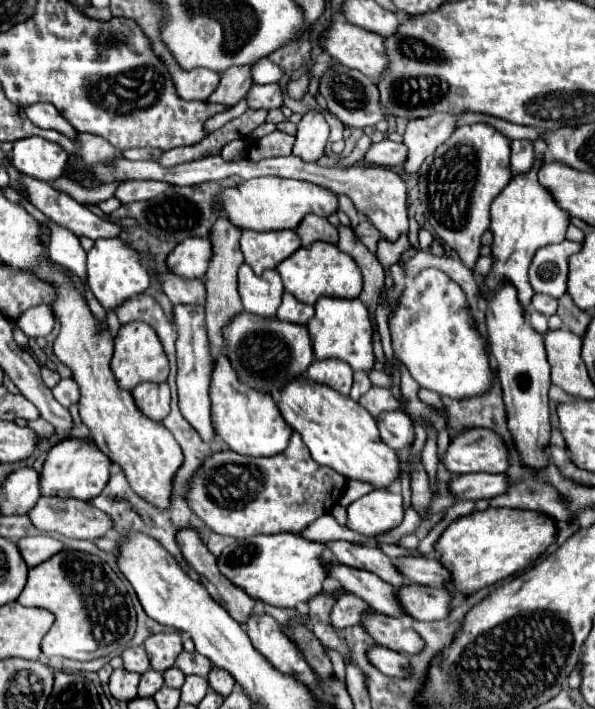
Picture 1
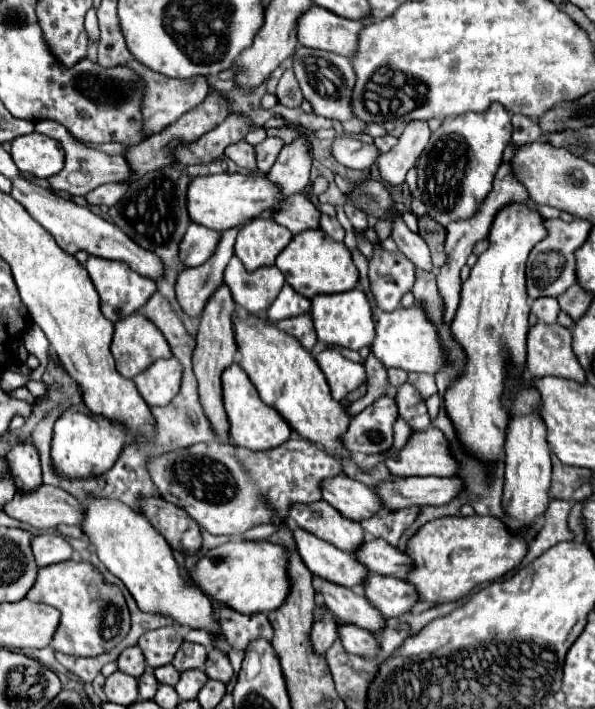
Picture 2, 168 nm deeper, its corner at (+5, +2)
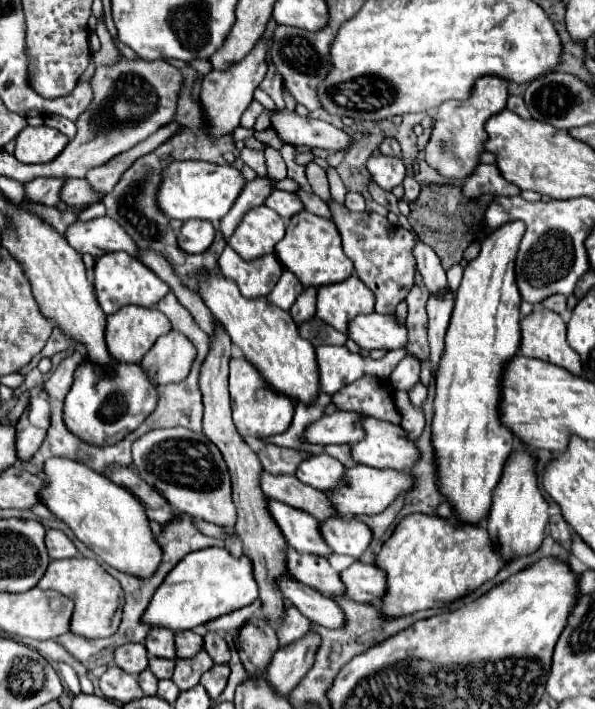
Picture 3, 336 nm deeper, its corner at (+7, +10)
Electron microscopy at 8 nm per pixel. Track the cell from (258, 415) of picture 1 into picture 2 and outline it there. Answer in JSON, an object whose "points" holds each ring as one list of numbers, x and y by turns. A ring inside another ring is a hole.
{"points":[[231,365,223,373,221,381,223,381,223,403,227,409,229,421,231,421,233,445,247,447,253,451,263,451,263,449,279,447,279,443,285,443,289,439,289,435,291,435,289,423,279,413,275,413,273,407,269,407,261,401,251,379,247,377,247,373,239,365]]}

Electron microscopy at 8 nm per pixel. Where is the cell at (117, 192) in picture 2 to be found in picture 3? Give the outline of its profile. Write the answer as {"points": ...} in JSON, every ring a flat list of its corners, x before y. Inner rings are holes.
{"points":[[85,177,81,181,69,179,61,191,61,201,67,205,93,205,99,203,101,197,105,197,105,193,93,193,93,187]]}

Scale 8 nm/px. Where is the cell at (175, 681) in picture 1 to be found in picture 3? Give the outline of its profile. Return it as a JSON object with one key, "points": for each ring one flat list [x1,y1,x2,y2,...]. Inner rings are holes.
{"points":[[149,657,149,669,157,679,171,679,173,669,175,669,175,659,159,659,159,657]]}

